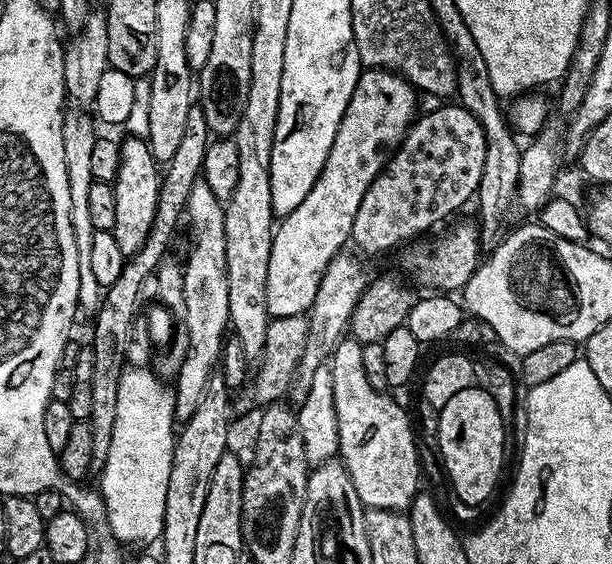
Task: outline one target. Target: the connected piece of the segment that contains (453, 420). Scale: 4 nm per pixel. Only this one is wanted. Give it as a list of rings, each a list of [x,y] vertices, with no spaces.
[[[476,385],[455,393],[447,405],[436,412],[437,447],[449,474],[453,491],[469,507],[485,503],[497,487],[501,466],[505,463],[505,431],[507,425],[491,401],[491,393]]]

